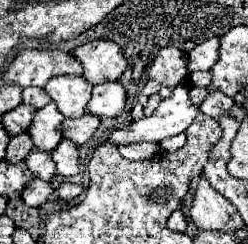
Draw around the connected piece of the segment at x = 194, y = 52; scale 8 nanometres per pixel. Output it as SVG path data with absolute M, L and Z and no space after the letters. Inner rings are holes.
M208 38L206 42L194 46L188 52L188 72L196 70L210 70L218 62L218 50L220 50L220 40L218 38Z

